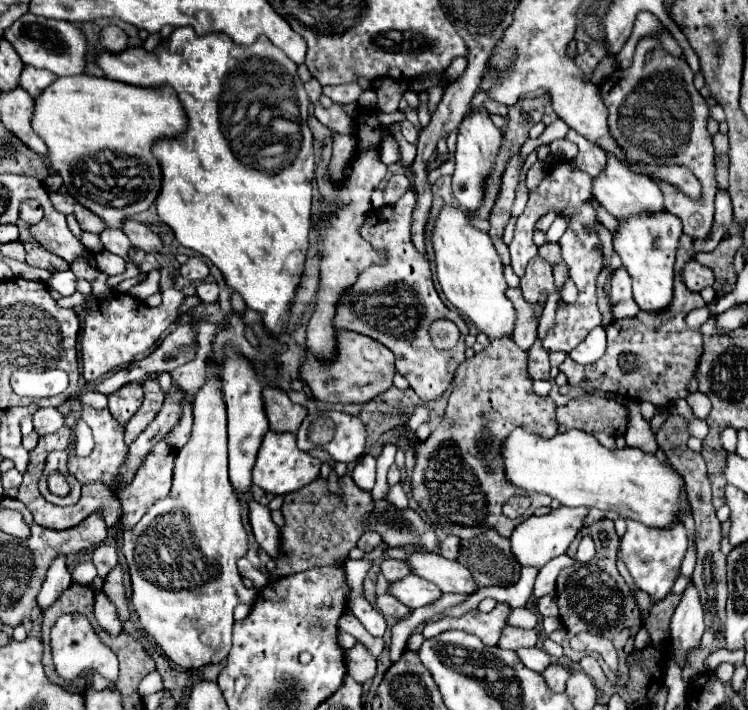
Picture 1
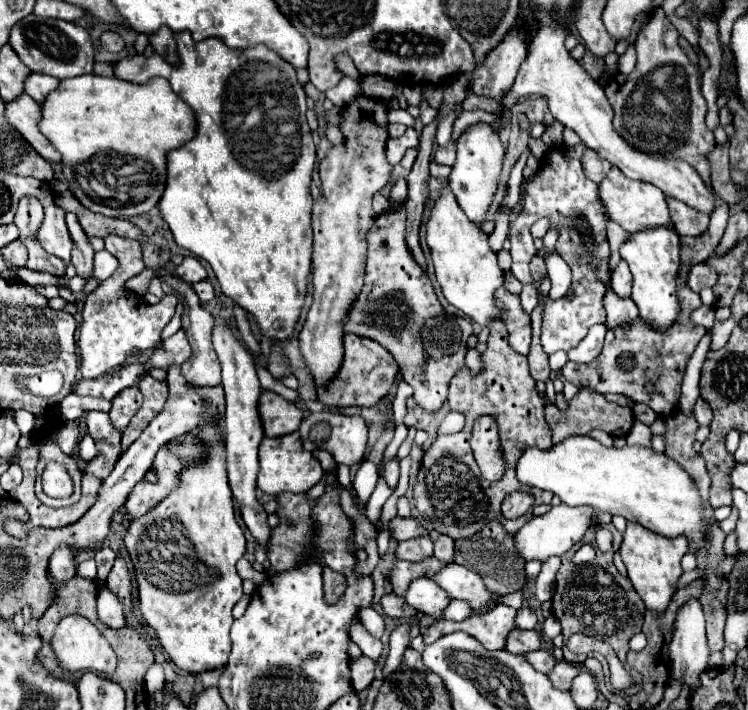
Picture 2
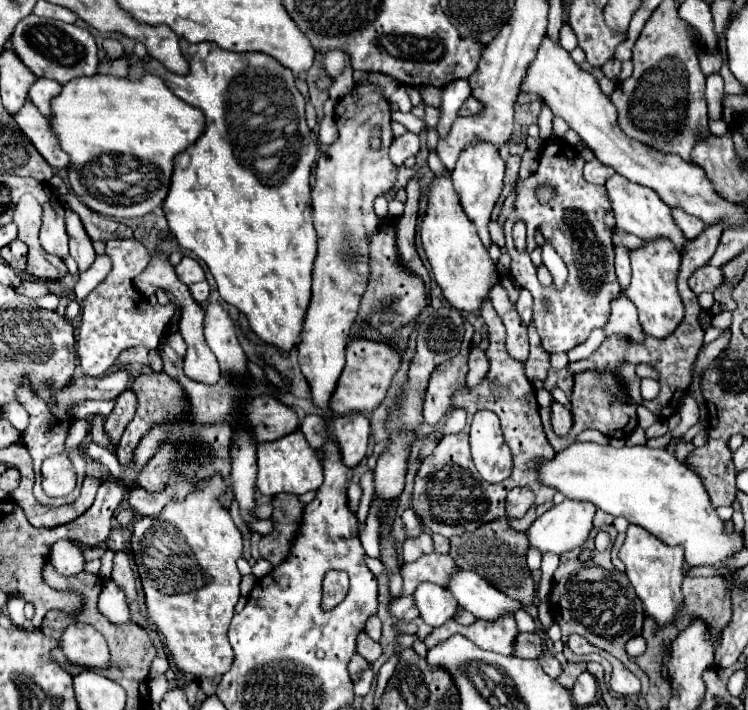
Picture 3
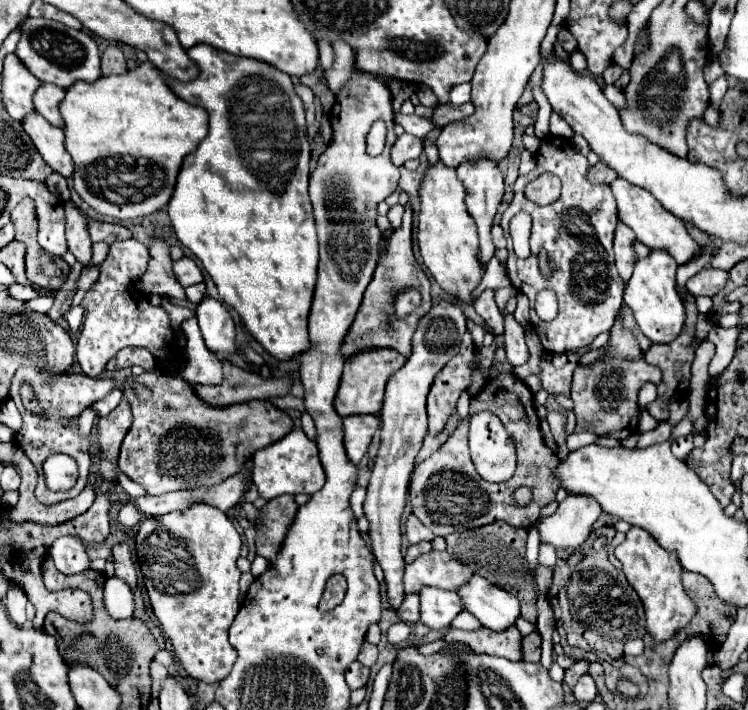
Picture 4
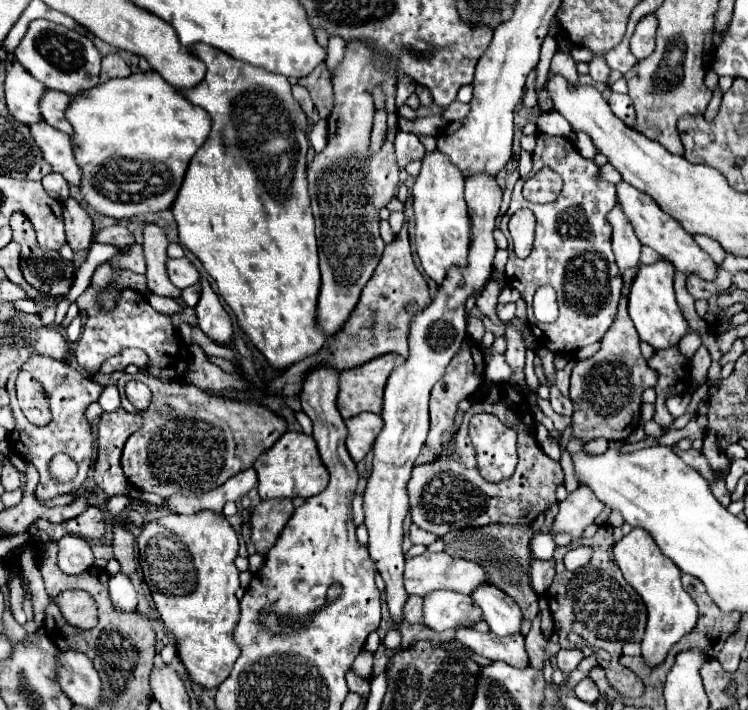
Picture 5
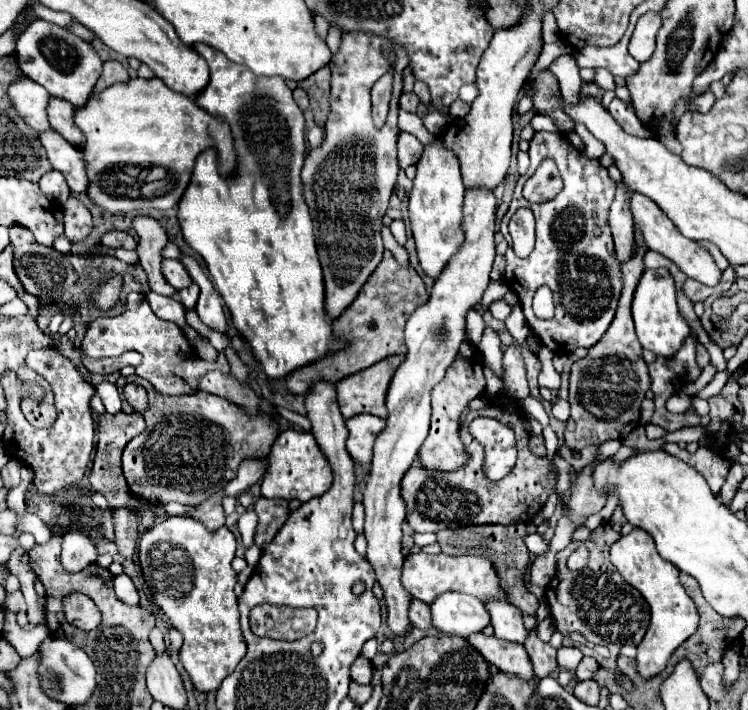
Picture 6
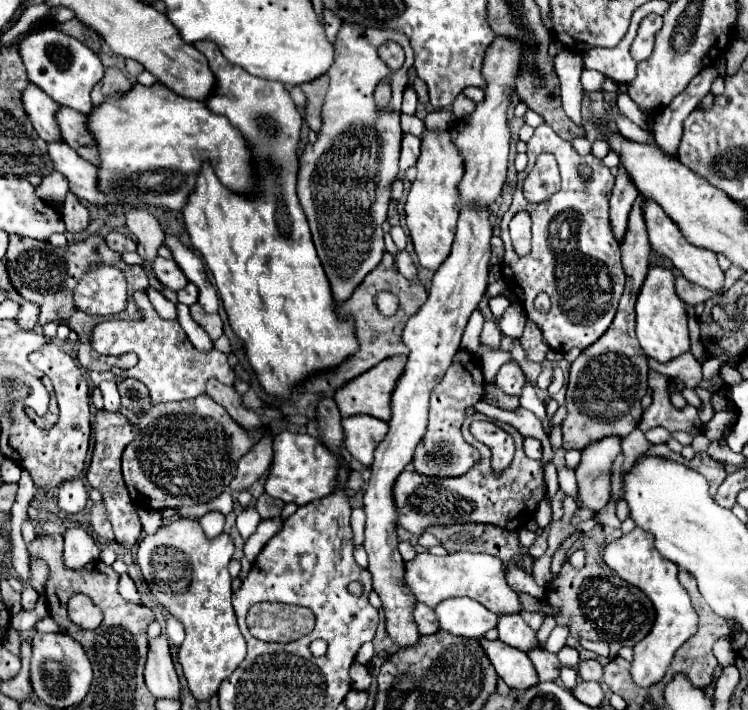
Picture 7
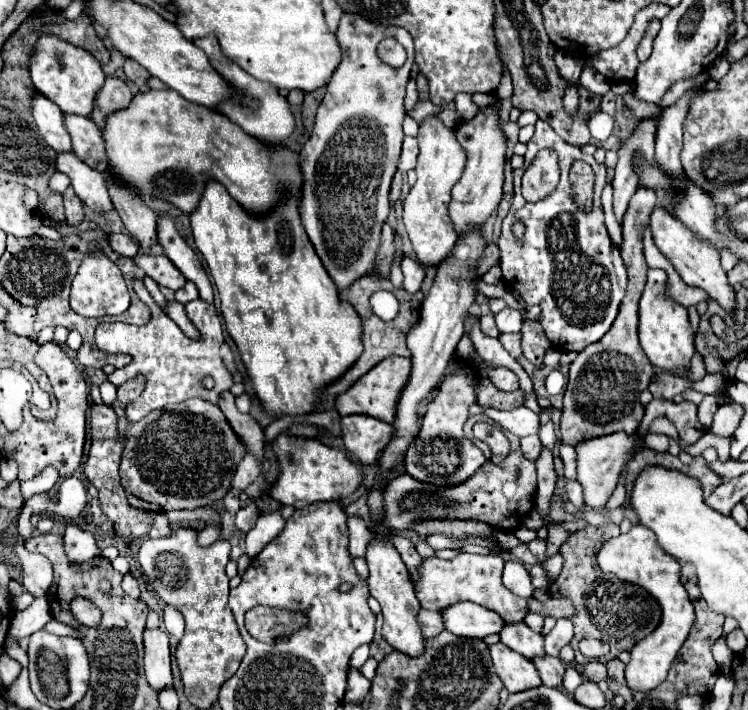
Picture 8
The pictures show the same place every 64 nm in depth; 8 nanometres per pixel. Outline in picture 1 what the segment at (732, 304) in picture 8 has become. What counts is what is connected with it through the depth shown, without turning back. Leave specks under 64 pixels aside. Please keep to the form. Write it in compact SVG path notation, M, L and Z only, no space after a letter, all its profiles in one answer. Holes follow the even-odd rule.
M608 156L606 170L594 180L594 198L616 218L626 220L634 214L658 214L664 212L664 198L658 188L658 184L646 176L636 176L634 172L628 172L628 168L616 160L614 156Z

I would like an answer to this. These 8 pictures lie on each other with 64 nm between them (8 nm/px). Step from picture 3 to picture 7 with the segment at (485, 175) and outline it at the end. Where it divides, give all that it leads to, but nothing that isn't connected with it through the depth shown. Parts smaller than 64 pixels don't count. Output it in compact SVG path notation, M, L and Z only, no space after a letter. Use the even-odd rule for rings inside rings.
M464 210L460 212L458 218L458 234L452 246L450 256L440 264L440 268L434 274L430 292L428 292L428 300L424 302L424 306L420 308L420 312L416 316L412 316L412 320L408 320L406 328L404 328L404 344L410 348L410 356L408 356L408 364L404 374L398 380L398 386L392 394L392 420L390 430L386 434L386 438L382 440L382 444L376 448L374 452L374 464L372 464L372 478L368 482L366 494L364 494L364 510L366 510L366 540L364 540L364 550L368 554L368 570L372 574L372 588L374 592L380 596L382 600L382 608L386 614L386 632L392 638L394 644L398 644L400 648L414 648L420 640L420 632L418 626L414 622L414 606L416 606L416 598L410 592L410 588L404 584L404 562L402 556L398 552L398 534L396 534L396 504L392 500L392 484L396 480L396 476L400 476L400 472L404 470L406 464L410 464L412 460L412 452L414 448L420 444L426 426L428 426L428 398L432 388L442 380L444 372L448 370L448 366L452 364L454 354L458 352L460 346L460 338L464 334L466 322L472 314L472 310L478 308L478 302L482 298L482 294L486 292L486 278L488 278L488 260L490 260L490 238L492 238L492 228L488 224L488 214L490 210Z

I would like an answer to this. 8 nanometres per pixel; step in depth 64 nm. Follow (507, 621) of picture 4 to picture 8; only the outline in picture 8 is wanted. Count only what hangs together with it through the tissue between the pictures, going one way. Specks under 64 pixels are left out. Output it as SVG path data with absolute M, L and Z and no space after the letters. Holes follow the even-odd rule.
M524 622L520 624L506 624L500 632L502 644L506 644L508 648L512 648L514 652L526 656L528 660L540 658L544 656L544 636L532 632Z

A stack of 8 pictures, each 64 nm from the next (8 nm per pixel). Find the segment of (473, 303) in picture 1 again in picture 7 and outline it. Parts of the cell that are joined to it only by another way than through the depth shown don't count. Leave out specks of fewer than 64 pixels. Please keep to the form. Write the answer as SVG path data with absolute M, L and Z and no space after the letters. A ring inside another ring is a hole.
M424 130L422 134L422 146L420 146L420 158L418 158L418 178L412 184L404 214L406 214L406 226L410 230L410 238L416 250L416 256L420 264L432 272L448 258L454 234L456 234L456 200L458 192L456 186L462 180L464 174L464 160L456 144L452 142L450 134L446 130Z

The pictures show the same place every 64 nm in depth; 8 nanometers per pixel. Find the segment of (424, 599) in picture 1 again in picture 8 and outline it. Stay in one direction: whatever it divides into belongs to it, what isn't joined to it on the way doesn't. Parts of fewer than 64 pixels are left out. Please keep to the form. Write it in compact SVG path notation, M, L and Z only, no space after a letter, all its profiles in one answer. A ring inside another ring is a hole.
M468 602L444 608L442 616L446 630L464 638L486 638L490 634L500 634L504 628L504 620L496 612Z

